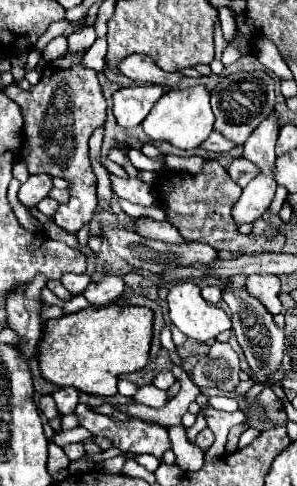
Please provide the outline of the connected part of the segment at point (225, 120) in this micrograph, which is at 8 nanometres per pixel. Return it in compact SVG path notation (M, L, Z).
M238 72L220 78L212 88L212 112L216 116L214 130L236 146L244 146L258 122L274 110L274 78L268 72Z

